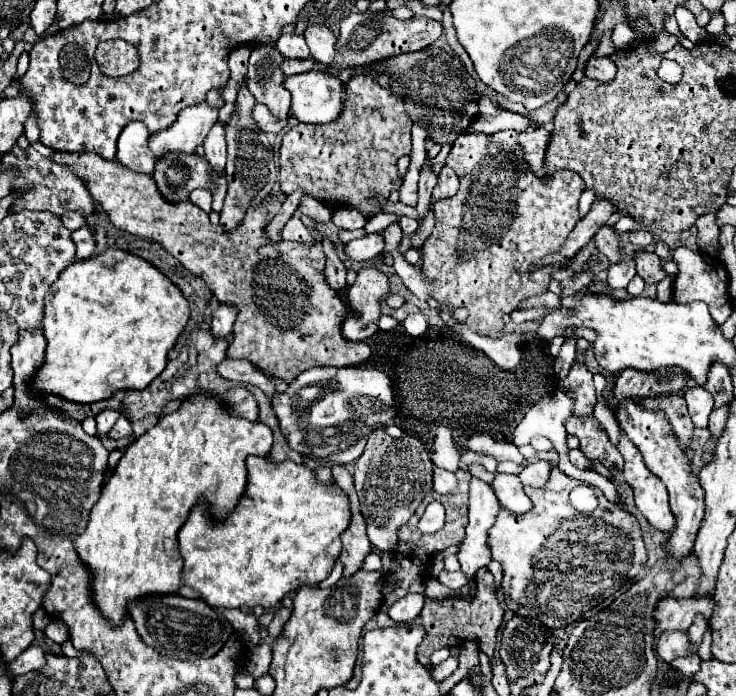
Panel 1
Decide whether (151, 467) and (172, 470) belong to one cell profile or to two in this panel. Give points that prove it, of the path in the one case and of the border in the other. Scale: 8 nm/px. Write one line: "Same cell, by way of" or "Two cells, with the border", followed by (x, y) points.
Same cell, by way of (161, 470)

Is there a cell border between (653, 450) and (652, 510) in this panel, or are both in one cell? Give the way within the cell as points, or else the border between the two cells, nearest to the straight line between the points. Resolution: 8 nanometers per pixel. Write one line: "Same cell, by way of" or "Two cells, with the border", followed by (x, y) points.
Two cells, with the border (620, 431), (627, 435), (627, 438), (642, 454), (647, 468), (661, 480), (662, 485), (667, 487), (670, 509), (676, 520), (675, 529), (668, 535)

